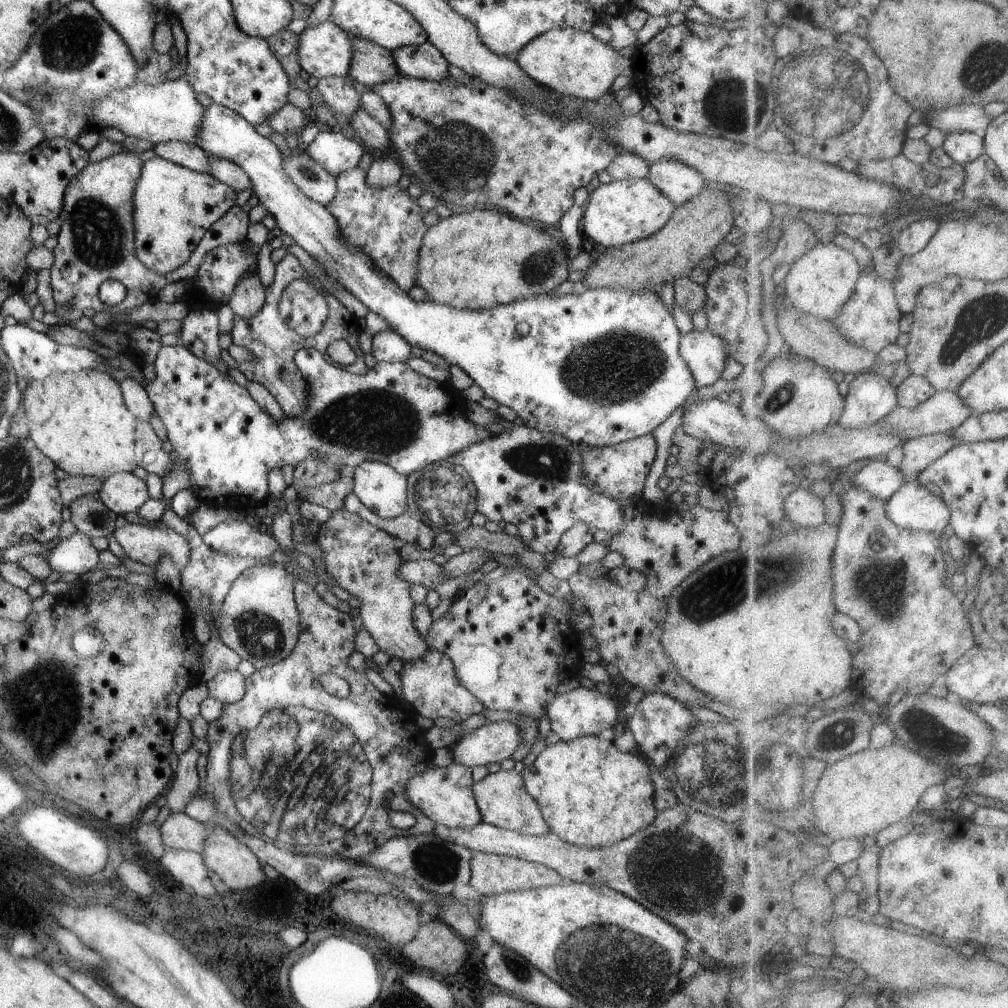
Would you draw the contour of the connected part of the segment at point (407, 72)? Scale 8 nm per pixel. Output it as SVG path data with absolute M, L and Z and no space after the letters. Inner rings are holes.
M428 41L420 46L403 46L391 53L402 76L436 82L449 77L449 63Z

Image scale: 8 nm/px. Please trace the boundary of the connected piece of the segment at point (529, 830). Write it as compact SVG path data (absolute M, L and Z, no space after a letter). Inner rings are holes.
M514 769L500 770L474 783L473 793L482 820L498 828L518 832L521 835L544 836L550 833L548 823L543 817L540 805L528 794L523 783L523 776Z

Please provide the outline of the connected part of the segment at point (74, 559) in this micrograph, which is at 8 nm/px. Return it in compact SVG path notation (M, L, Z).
M79 531L60 543L50 552L48 566L63 575L66 573L82 575L95 570L99 562L99 553L90 538Z

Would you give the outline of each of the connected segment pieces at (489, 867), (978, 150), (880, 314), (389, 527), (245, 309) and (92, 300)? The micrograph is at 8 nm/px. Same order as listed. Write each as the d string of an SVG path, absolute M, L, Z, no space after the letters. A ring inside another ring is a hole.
M477 852L471 860L471 879L469 884L482 897L501 895L505 892L523 891L524 889L560 885L564 882L555 870L543 864L517 859L516 857Z
M966 131L949 134L944 147L957 163L963 165L978 160L987 152L986 139L981 132Z
M878 271L865 272L859 280L859 286L847 306L834 319L833 324L851 343L857 344L875 353L882 352L886 346L892 346L898 342L902 334L902 318L905 312L902 310L895 284L884 278Z
M350 492L344 500L344 509L351 514L360 516L362 520L366 520L368 524L372 524L374 528L380 528L384 532L388 532L390 536L400 539L403 543L418 546L418 548L429 550L435 545L435 534L433 530L420 521L418 516L415 516L407 509L396 518L380 518L374 512L371 512L362 502L356 497L354 492Z
M256 271L244 274L236 287L228 300L228 306L232 308L234 315L240 318L254 316L265 304L265 289L259 274Z
M119 152L104 160L88 163L70 180L59 217L62 220L62 226L56 236L58 244L53 250L54 263L49 269L56 305L66 310L74 308L86 312L116 314L118 323L122 323L120 318L122 314L126 316L126 312L132 308L155 302L156 295L167 284L192 278L208 252L212 252L222 244L234 244L234 242L246 240L250 225L249 214L235 205L218 218L211 228L208 228L190 259L183 266L170 272L168 276L148 270L136 258L132 218L134 188L143 162L137 153ZM106 280L118 280L126 288L126 298L118 306L110 308L98 298L98 290Z

